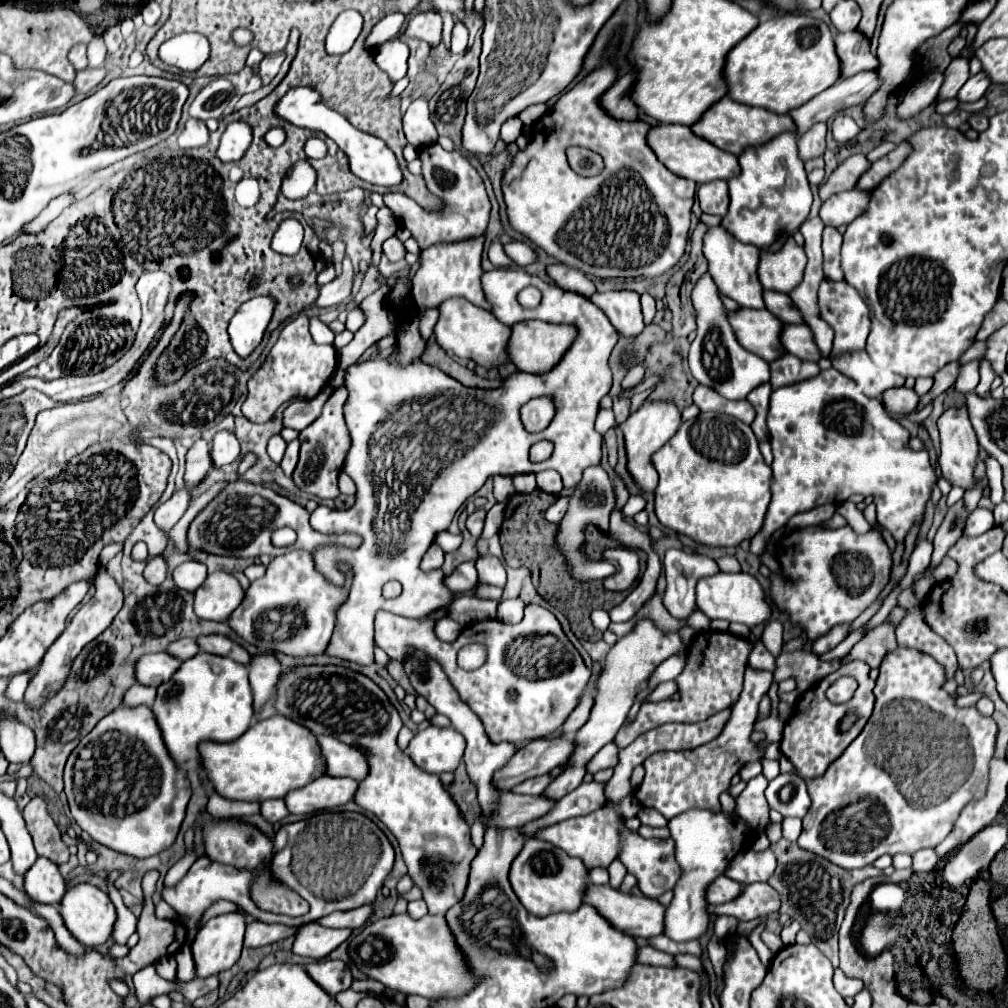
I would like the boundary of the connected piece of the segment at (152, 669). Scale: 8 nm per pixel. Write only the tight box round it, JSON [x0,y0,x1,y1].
[134,652,180,686]

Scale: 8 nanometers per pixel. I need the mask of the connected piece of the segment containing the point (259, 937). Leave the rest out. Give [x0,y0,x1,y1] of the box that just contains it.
[246,922,298,948]

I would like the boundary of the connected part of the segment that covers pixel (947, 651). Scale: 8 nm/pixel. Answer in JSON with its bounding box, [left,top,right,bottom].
[896,604,958,680]

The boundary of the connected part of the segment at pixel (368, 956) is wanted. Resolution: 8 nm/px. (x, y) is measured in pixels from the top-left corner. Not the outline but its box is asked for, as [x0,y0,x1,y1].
[348,914,476,998]

